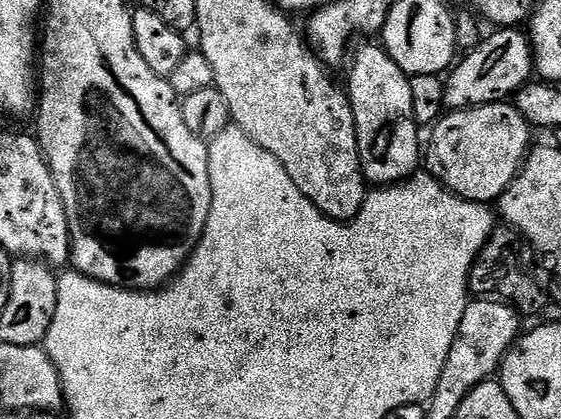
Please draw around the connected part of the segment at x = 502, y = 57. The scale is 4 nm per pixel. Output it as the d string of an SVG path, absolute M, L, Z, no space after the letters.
M519 27L500 28L462 61L463 58L445 77L445 106L451 111L506 102L528 84L535 73L531 42L528 34Z

